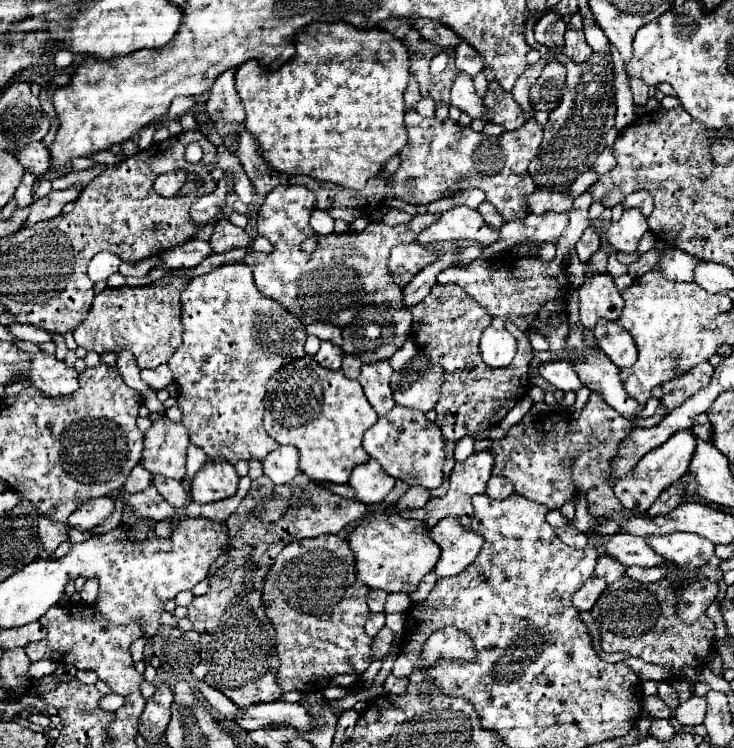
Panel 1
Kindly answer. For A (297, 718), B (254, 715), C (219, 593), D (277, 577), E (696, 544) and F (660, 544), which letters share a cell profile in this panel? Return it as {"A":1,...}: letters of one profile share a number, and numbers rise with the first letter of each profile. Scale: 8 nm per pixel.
{"A":1,"B":1,"C":2,"D":3,"E":4,"F":4}

